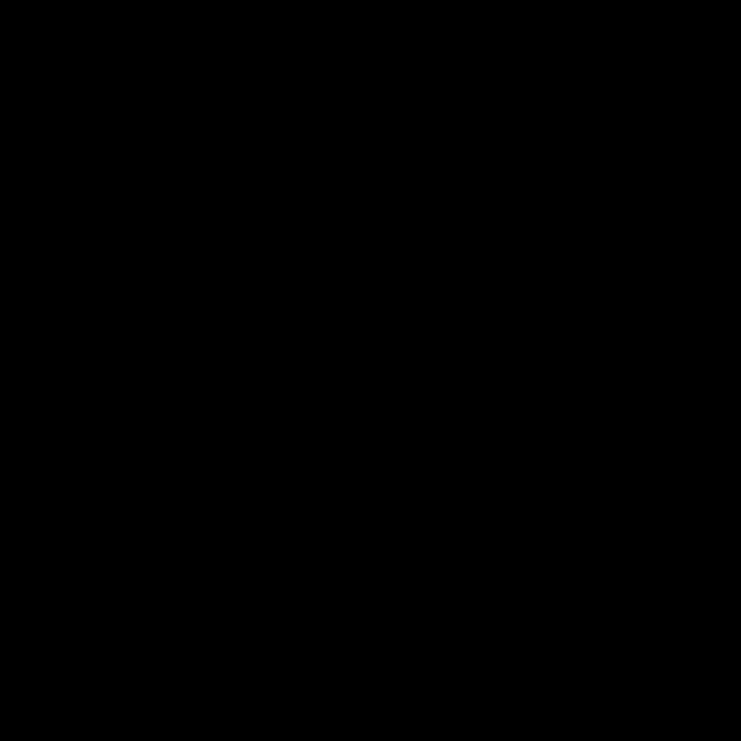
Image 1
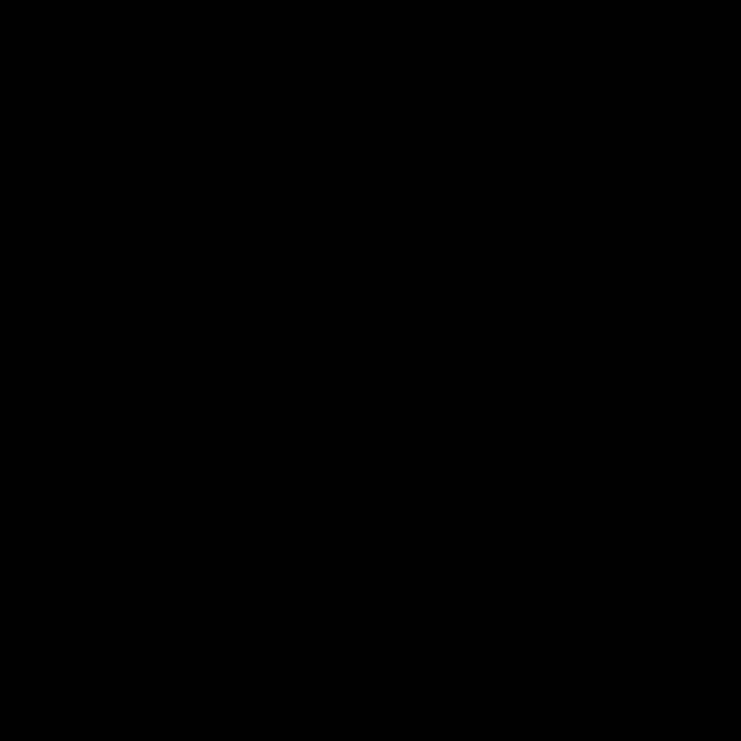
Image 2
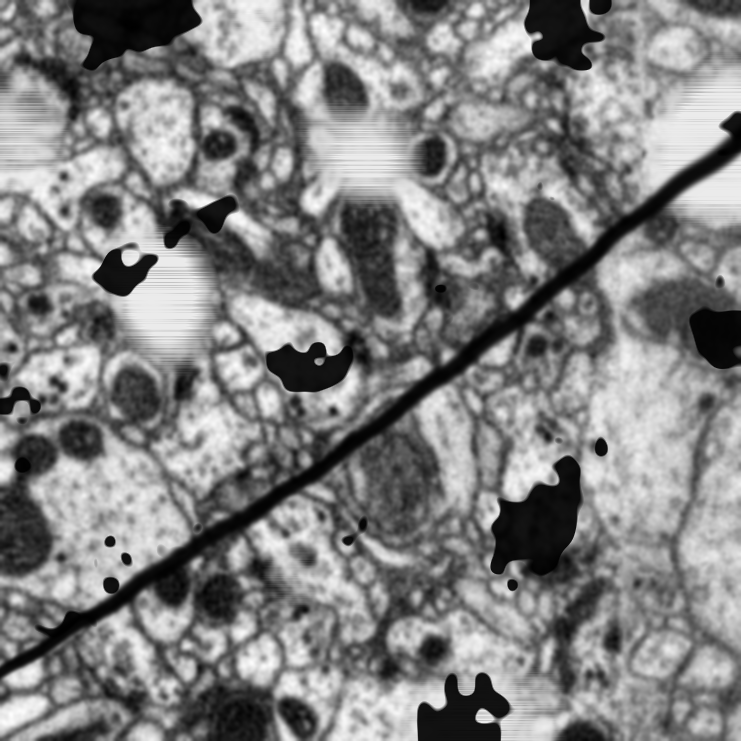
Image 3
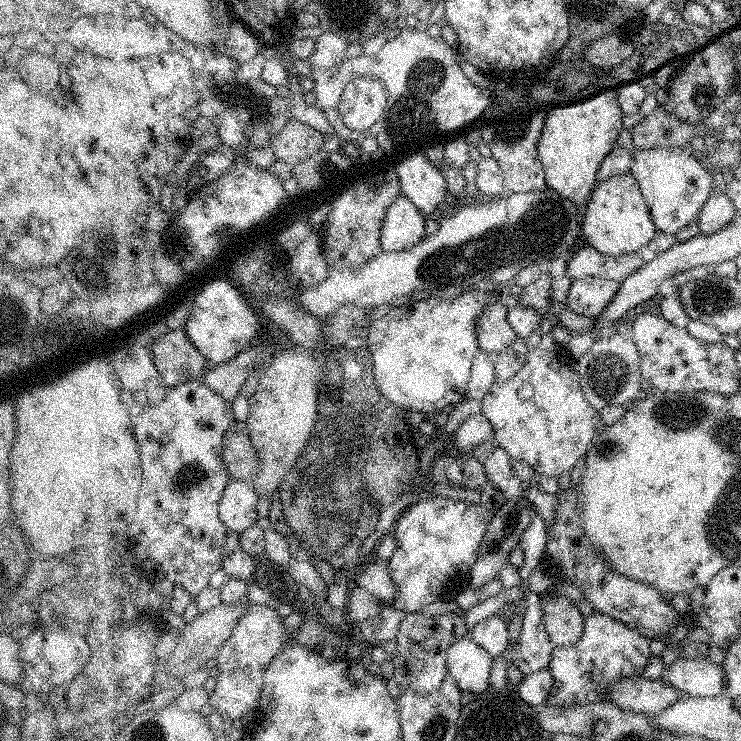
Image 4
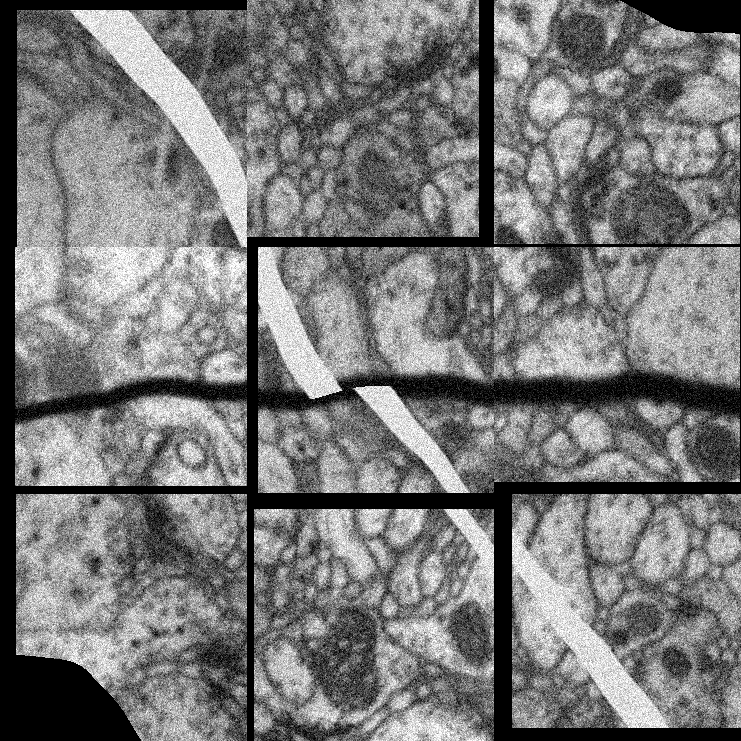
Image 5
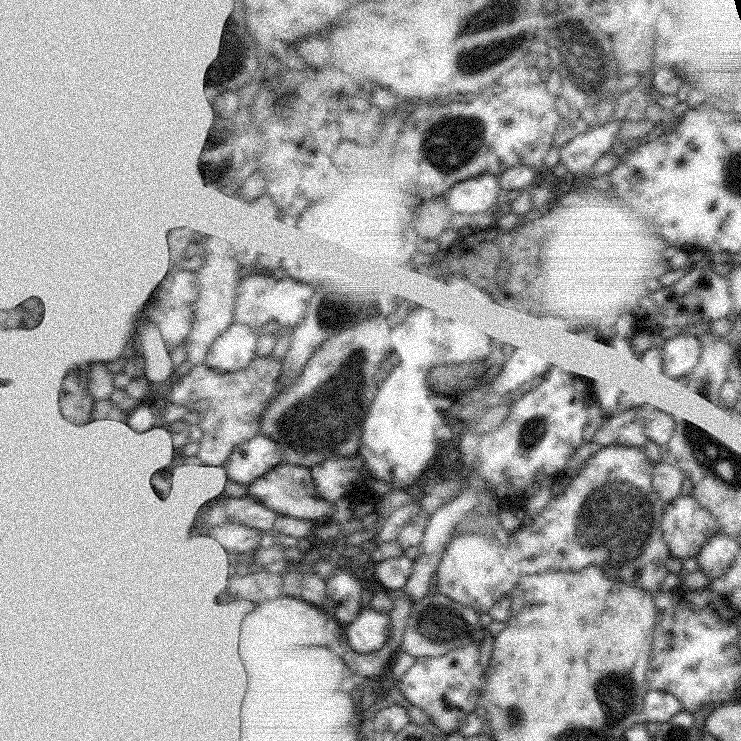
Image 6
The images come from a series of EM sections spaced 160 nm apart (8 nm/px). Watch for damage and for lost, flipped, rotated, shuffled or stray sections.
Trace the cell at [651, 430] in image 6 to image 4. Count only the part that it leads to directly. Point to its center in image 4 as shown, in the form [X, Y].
[491, 636]

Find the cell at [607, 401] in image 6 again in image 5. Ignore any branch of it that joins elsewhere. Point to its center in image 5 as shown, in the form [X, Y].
[462, 147]

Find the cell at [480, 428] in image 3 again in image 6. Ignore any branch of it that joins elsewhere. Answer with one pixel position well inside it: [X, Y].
[431, 218]

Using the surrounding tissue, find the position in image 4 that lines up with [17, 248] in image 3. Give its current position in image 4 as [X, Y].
[723, 238]

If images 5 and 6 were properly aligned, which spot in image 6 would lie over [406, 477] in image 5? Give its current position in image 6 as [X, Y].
[280, 481]

